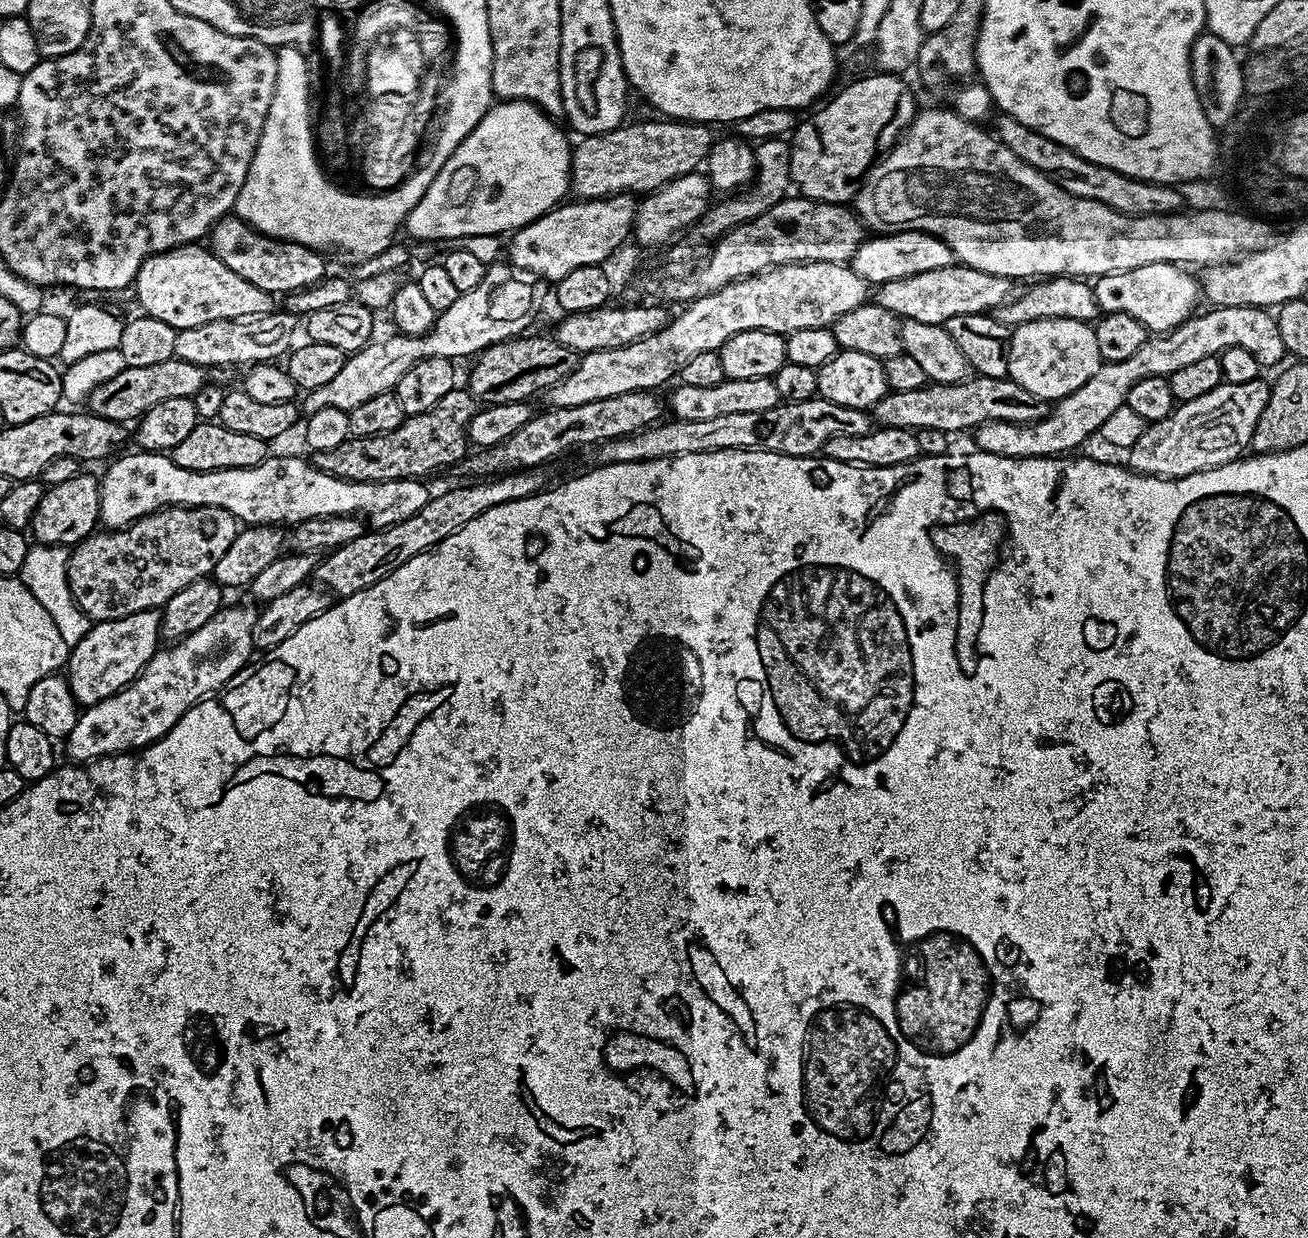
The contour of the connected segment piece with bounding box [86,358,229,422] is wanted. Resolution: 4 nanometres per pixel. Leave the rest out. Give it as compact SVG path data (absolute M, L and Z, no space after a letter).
M175 358L166 362L158 362L154 366L134 366L122 369L114 378L106 378L92 392L87 393L86 408L96 416L110 418L121 422L139 421L146 410L158 406L158 402L167 402L170 398L195 398L198 390L204 388L209 382L217 385L227 385L229 373L223 368L203 368L194 362L177 360Z

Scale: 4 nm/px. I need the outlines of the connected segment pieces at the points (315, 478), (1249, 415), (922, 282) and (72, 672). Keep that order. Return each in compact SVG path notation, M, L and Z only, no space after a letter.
M131 451L120 454L125 454L125 456L117 455L111 461L113 464L105 470L104 476L99 477L100 524L108 530L126 528L132 521L143 516L149 516L151 512L157 512L159 508L169 506L182 508L218 506L222 510L230 510L230 514L244 526L255 526L257 524L291 526L306 518L351 516L355 514L367 521L373 529L389 528L391 524L397 524L414 514L418 514L418 510L422 510L422 506L426 506L426 502L430 498L430 491L428 492L427 486L416 478L387 480L381 484L343 480L337 476L326 474L321 468L316 467L315 463L308 461L307 464L306 461L299 460L296 456L269 454L265 456L262 462L258 462L249 468L223 468L222 470L199 472L178 466L172 460L171 455L162 452Z
M1257 378L1241 384L1221 382L1214 390L1173 407L1172 413L1166 418L1151 421L1138 440L1126 449L1127 467L1134 472L1143 472L1145 476L1175 478L1189 476L1195 472L1205 472L1237 459L1243 453L1240 451L1251 445L1252 435L1256 433L1256 423L1268 401L1270 388L1267 383L1264 385L1262 381L1263 379Z
M954 262L950 267L924 271L922 274L881 284L875 289L874 300L898 318L942 326L958 314L995 311L1008 302L1012 294L1012 284L1013 281L1007 276L986 274L985 271Z
M155 608L126 614L126 618L93 623L92 629L86 634L86 638L82 638L82 642L78 642L68 653L66 679L77 705L97 704L106 698L110 698L115 692L122 691L148 665L150 658L158 651L161 640L160 612Z

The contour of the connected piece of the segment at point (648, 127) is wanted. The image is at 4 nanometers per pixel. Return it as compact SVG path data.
M656 119L660 120L648 120L645 124L628 122L597 136L585 136L580 145L575 145L574 168L577 173L584 172L585 197L655 192L674 178L697 171L707 161L714 143L713 129L707 123Z

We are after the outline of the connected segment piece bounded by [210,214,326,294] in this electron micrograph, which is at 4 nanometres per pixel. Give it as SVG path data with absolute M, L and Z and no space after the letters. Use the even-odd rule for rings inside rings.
M229 214L212 225L210 233L210 250L223 264L230 266L234 274L254 282L258 290L273 294L287 294L309 288L326 274L324 260L315 248L307 248L293 240L273 240L256 228L251 228L241 216ZM280 292L280 293L279 293Z

